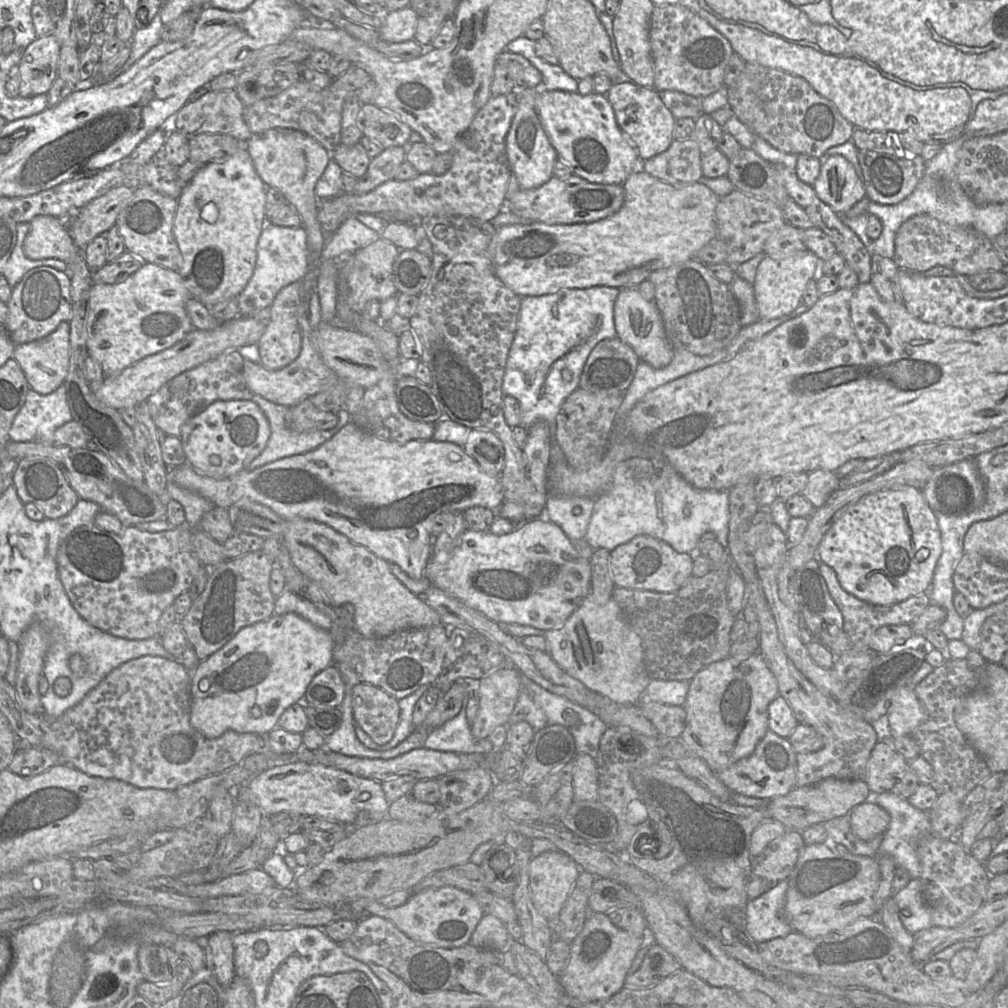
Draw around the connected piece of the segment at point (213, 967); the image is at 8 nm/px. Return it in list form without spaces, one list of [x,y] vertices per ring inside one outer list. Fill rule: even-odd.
[[[219,931],[206,938],[191,940],[196,940],[203,948],[206,968],[215,975],[222,985],[230,985],[236,975],[232,934]]]

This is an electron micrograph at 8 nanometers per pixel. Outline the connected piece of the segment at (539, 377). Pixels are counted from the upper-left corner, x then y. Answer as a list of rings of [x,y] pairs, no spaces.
[[[593,286],[590,288],[561,289],[558,292],[552,294],[545,294],[540,296],[523,296],[521,298],[521,306],[517,322],[517,329],[507,358],[502,383],[502,391],[504,393],[504,396],[505,395],[512,396],[519,401],[521,405],[522,427],[528,429],[536,421],[540,420],[546,421],[549,427],[554,427],[556,417],[560,411],[562,404],[570,394],[572,394],[579,388],[580,376],[591,351],[600,341],[605,339],[611,339],[616,336],[616,330],[614,325],[614,304],[619,292],[620,289],[617,287]]]

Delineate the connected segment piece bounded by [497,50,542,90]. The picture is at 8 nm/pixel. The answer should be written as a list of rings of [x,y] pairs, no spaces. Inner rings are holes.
[[[505,50],[498,55],[497,64],[505,67],[517,88],[541,88],[541,72],[522,55]]]

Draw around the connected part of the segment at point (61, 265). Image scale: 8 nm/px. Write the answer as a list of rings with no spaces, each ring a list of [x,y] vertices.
[[[18,223],[16,245],[6,262],[2,275],[7,279],[11,287],[14,287],[29,270],[47,266],[58,271],[68,271],[68,264],[55,258],[31,259],[26,255],[24,242],[30,230],[30,223]]]

